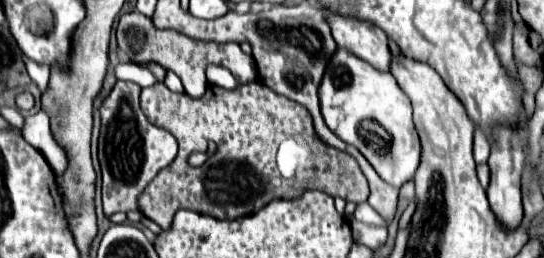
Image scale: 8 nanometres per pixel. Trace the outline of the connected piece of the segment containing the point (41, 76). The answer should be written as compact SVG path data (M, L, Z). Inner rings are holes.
M25 58L25 66L27 66L27 72L29 72L31 80L37 84L41 94L45 94L47 84L49 84L49 68L43 66L43 64L33 64L33 60L29 60L29 58Z

